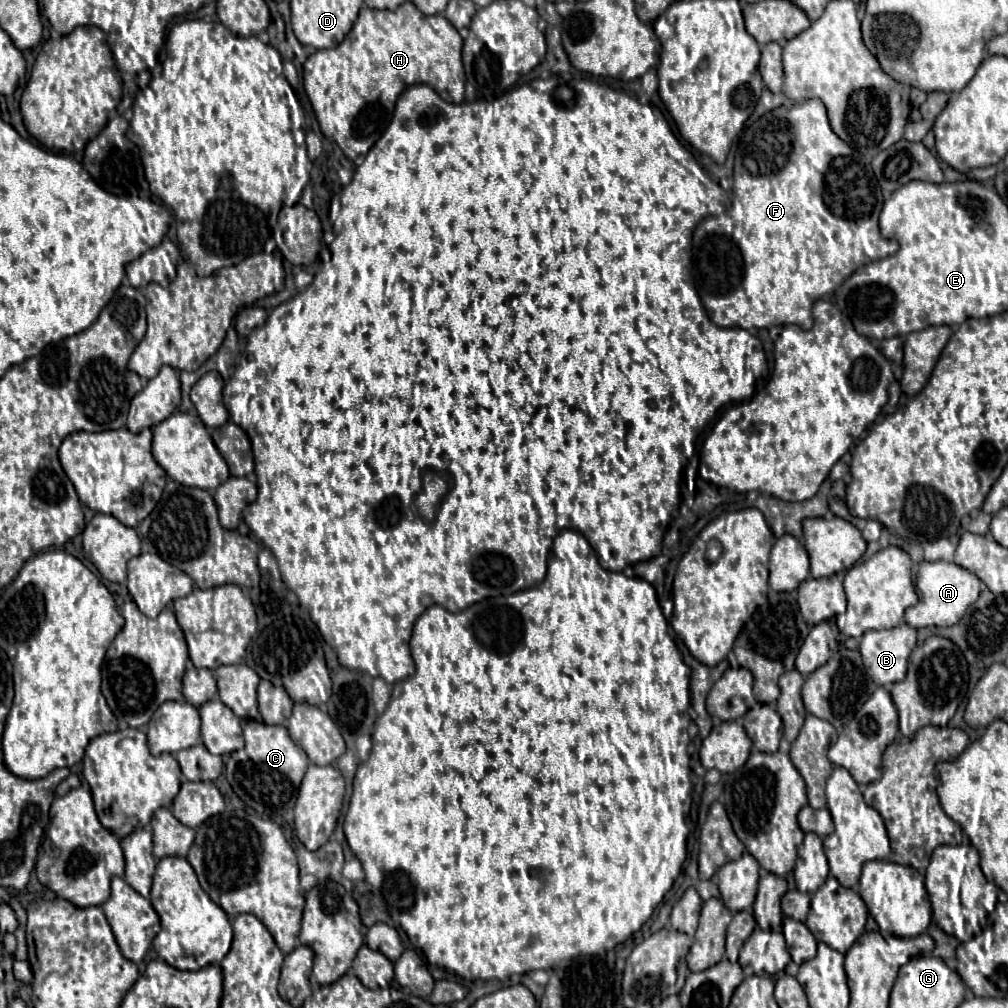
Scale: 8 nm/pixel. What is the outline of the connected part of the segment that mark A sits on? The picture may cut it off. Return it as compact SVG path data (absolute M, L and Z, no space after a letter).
M947 561L917 563L915 583L919 589L919 603L905 611L905 621L911 627L949 627L953 623L959 623L967 607L977 601L981 591L981 581L973 573Z

